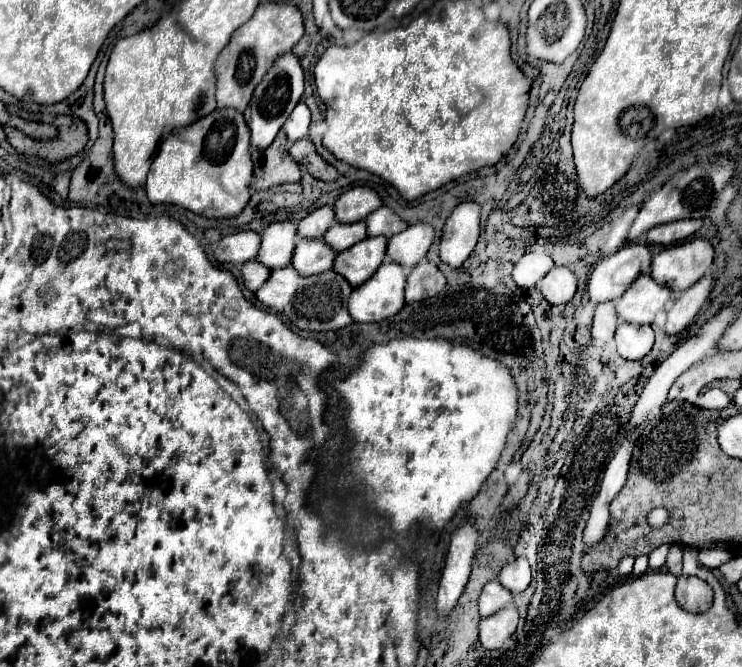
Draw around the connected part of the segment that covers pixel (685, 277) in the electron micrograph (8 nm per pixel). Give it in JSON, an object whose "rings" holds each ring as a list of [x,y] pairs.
{"rings":[[[706,239],[670,245],[652,257],[650,277],[672,291],[684,291],[706,275],[712,259],[714,249]]]}

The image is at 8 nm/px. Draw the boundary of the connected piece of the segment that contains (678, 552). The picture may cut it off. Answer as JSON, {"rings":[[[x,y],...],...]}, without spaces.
{"rings":[[[672,547],[670,555],[666,559],[666,569],[672,575],[680,575],[680,569],[682,569],[682,547]]]}

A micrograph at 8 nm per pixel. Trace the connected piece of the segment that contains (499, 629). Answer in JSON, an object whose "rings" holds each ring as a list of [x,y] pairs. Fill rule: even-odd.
{"rings":[[[514,603],[506,605],[498,613],[480,621],[480,641],[484,649],[500,649],[506,639],[516,631],[518,609]]]}

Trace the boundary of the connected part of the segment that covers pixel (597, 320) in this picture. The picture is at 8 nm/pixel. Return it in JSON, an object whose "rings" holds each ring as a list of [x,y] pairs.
{"rings":[[[606,301],[596,305],[594,311],[594,323],[592,323],[592,339],[594,343],[608,343],[612,341],[616,331],[616,311],[614,311],[614,301]]]}

